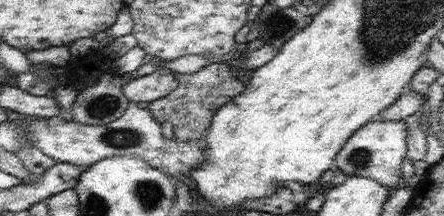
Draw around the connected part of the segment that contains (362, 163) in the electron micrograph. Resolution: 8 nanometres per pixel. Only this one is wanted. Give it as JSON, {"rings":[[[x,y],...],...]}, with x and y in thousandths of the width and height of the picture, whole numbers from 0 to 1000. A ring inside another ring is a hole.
{"rings":[[[845,546],[806,597],[779,653],[752,736],[752,778],[761,778],[782,819],[818,815],[869,856],[887,884],[910,843],[905,838],[905,741],[917,722],[917,583],[908,556],[856,560]]]}

